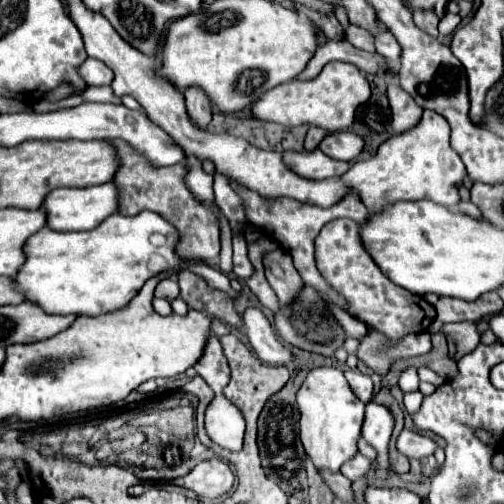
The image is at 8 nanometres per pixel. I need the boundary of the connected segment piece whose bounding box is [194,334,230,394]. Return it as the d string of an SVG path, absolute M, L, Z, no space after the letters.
M214 334L208 336L206 346L202 350L202 356L194 364L194 370L206 380L206 384L216 392L222 394L224 386L230 380L230 368L222 354L222 346Z

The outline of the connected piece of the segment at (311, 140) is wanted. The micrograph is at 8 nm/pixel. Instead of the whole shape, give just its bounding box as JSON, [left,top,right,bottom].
[304,126,328,150]

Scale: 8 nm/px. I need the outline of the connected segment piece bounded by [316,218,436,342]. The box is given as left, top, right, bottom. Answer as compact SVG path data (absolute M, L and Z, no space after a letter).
M348 218L328 222L316 238L316 266L324 280L348 302L350 316L368 328L382 332L390 342L398 342L410 332L426 332L436 316L434 306L424 296L412 294L390 282L374 264L360 242L360 224Z

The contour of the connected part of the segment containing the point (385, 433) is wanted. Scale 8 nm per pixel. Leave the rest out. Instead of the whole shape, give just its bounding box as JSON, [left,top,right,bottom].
[362,402,394,478]

